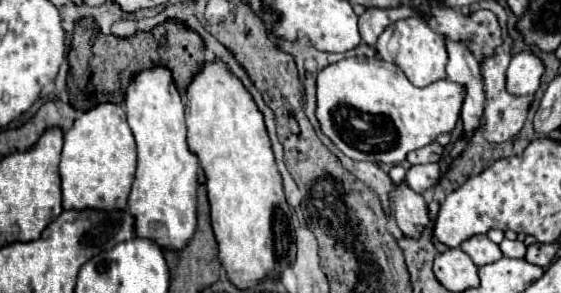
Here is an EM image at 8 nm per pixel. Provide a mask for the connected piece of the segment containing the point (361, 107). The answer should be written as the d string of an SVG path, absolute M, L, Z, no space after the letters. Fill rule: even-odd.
M347 57L317 73L317 121L321 133L349 159L403 163L409 151L421 149L457 125L463 87L439 79L423 89L413 87L405 73L379 57Z

